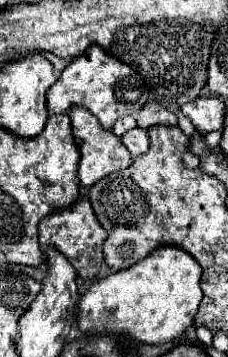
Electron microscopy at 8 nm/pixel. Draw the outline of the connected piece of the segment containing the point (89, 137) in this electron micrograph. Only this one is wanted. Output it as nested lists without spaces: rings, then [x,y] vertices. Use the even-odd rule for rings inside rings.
[[[70,107],[68,117],[72,121],[72,135],[74,135],[76,147],[80,151],[78,177],[80,177],[82,187],[88,189],[96,181],[100,181],[102,177],[106,177],[106,175],[110,175],[114,171],[122,171],[122,169],[126,169],[130,165],[130,151],[124,147],[120,137],[116,137],[112,131],[106,131],[104,127],[100,127],[100,123],[98,123],[98,119],[94,115],[84,111],[82,107]]]

